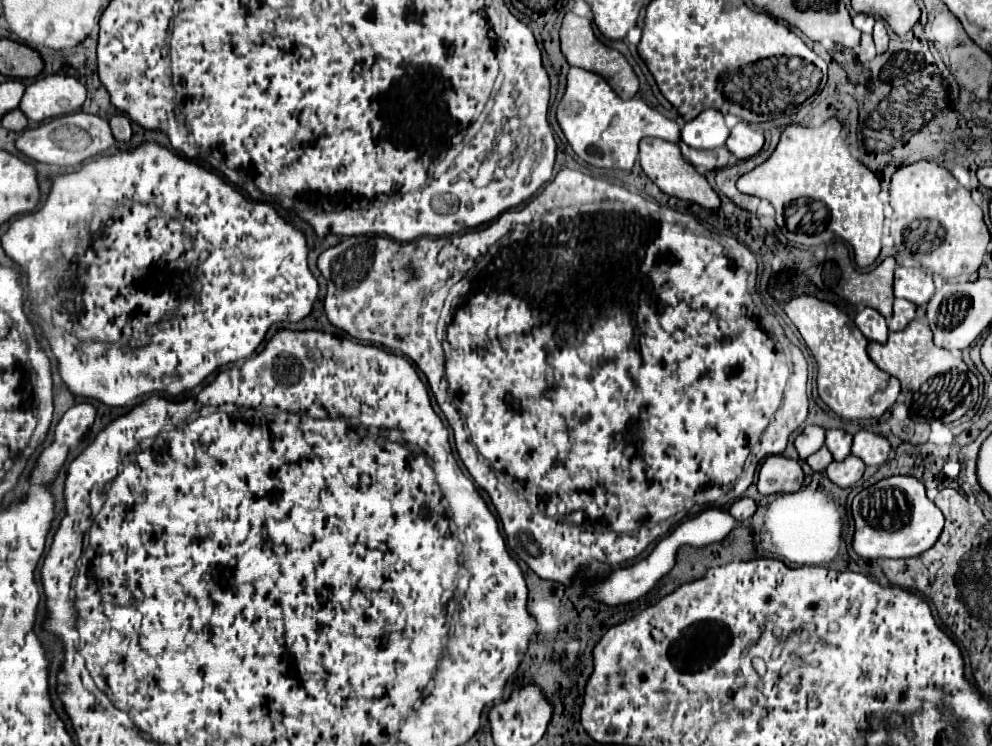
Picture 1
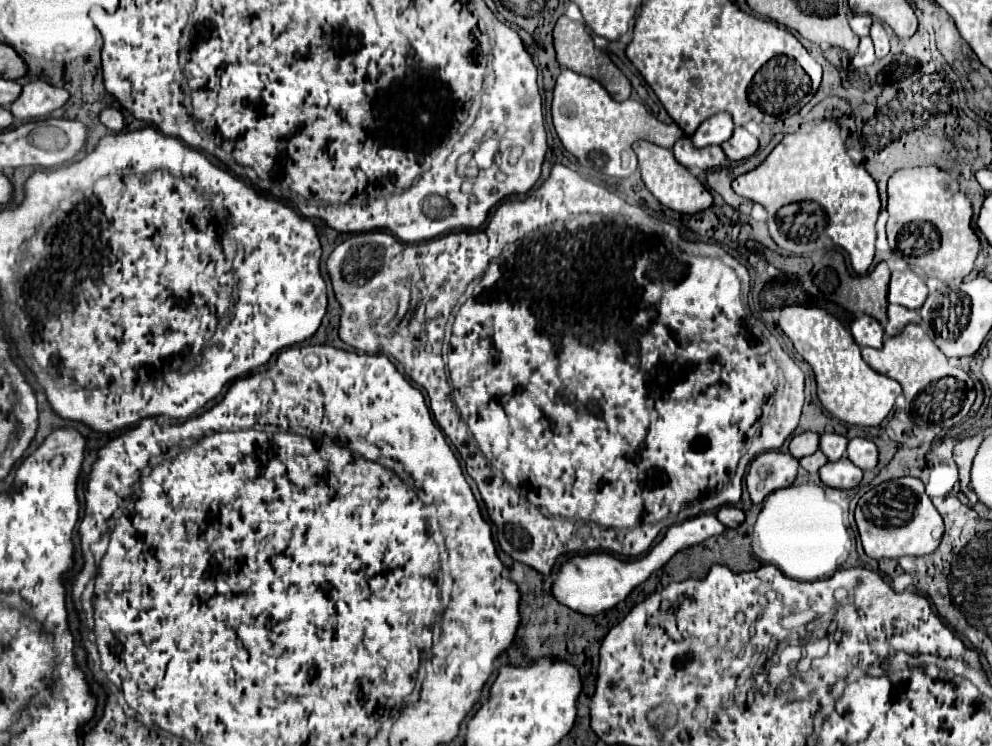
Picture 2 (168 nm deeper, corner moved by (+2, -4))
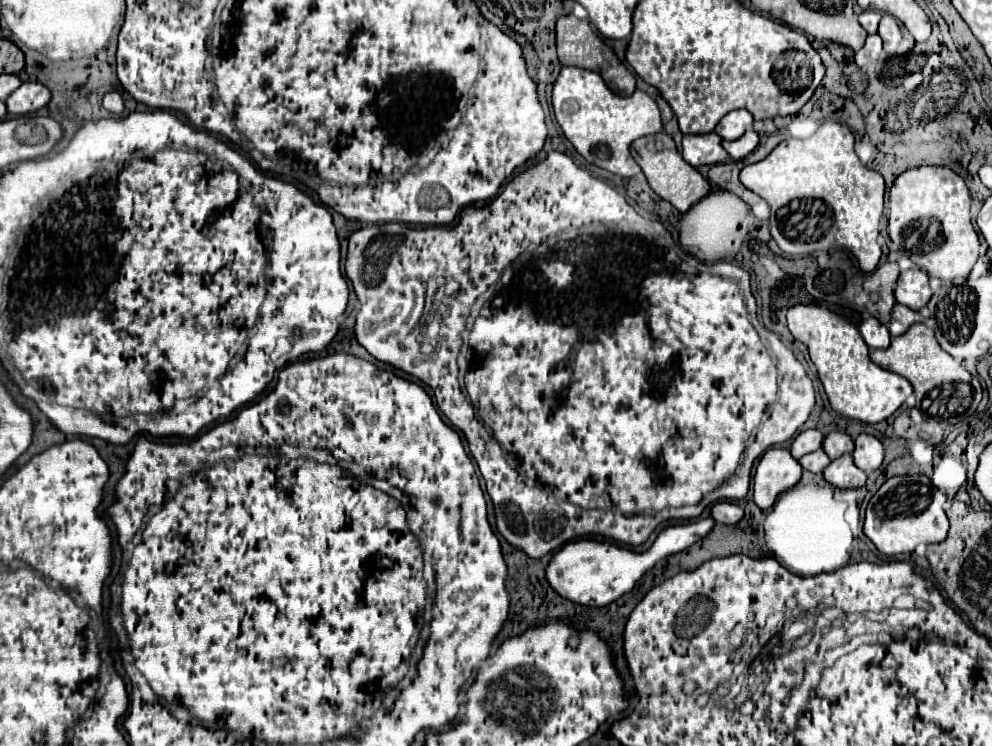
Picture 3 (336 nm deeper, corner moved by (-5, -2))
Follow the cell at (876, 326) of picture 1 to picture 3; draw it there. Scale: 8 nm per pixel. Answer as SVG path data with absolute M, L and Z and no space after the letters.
M867 318L859 324L859 332L869 348L887 348L891 342L889 330L877 318Z

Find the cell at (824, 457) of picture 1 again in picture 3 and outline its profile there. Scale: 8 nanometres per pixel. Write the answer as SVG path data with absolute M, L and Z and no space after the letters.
M815 450L815 452L805 454L799 462L801 462L801 466L803 466L805 470L819 474L819 472L823 472L823 468L831 462L831 458L825 454L825 450Z

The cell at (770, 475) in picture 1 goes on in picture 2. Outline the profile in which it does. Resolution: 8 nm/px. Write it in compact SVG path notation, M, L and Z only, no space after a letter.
M768 450L758 454L748 470L746 488L750 492L750 500L760 504L770 492L778 488L786 488L796 480L798 460L786 452Z

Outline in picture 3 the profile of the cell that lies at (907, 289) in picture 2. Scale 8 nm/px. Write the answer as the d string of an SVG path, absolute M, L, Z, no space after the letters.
M905 270L901 272L897 286L895 286L895 300L899 304L905 304L913 310L923 308L931 298L931 288L929 288L929 276L919 270Z

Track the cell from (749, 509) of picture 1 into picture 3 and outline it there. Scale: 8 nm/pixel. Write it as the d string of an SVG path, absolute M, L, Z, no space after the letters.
M717 502L711 508L711 518L719 524L737 524L743 518L743 508L733 502Z

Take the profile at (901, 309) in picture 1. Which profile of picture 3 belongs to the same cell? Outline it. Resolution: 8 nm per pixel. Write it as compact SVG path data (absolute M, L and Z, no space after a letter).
M895 304L893 306L893 312L891 312L889 332L891 332L891 336L901 336L915 322L925 322L925 318L919 312L915 312L915 310L911 310L911 308L903 306L903 304Z

